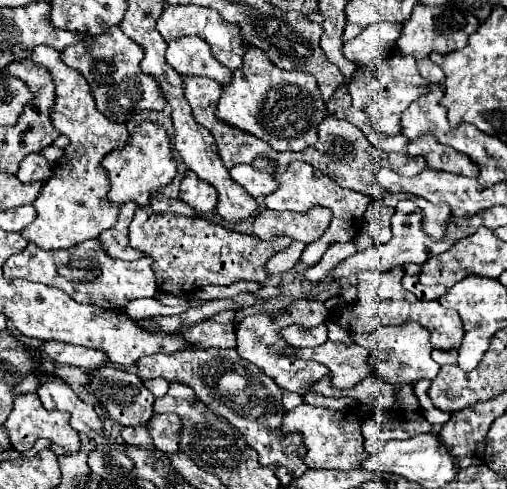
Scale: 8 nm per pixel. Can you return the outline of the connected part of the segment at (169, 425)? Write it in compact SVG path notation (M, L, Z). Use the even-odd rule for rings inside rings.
M153 414L151 420L145 422L145 430L149 432L155 448L167 450L169 454L177 452L179 418L175 414Z

